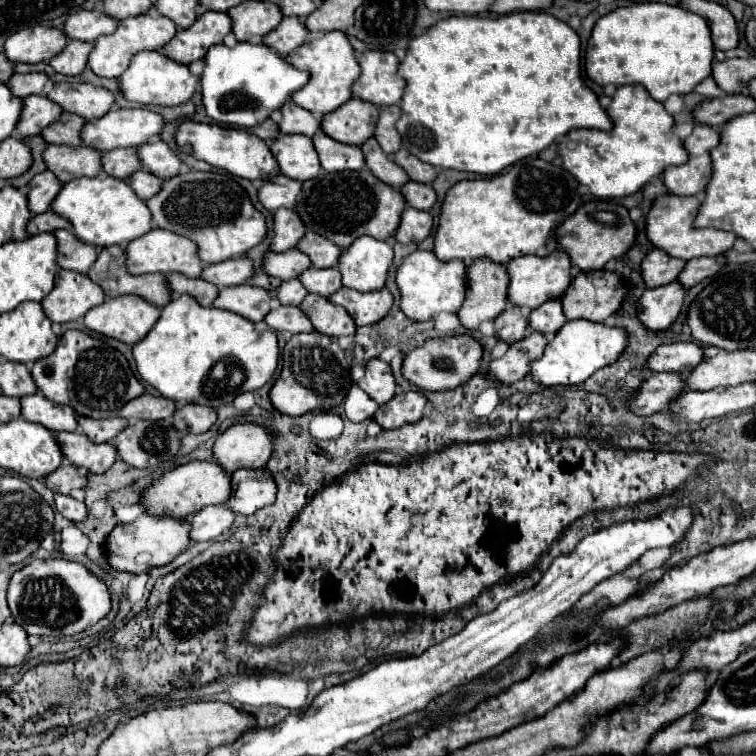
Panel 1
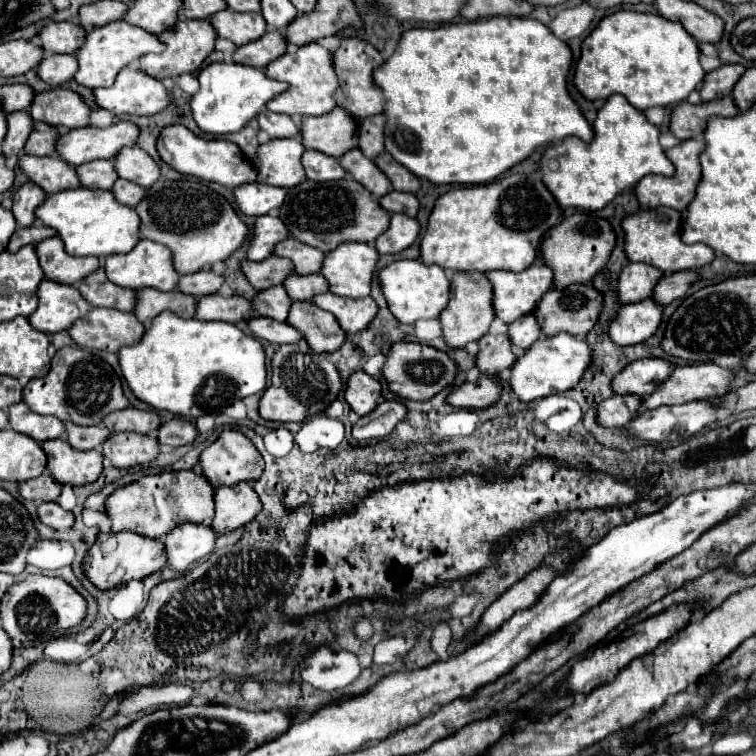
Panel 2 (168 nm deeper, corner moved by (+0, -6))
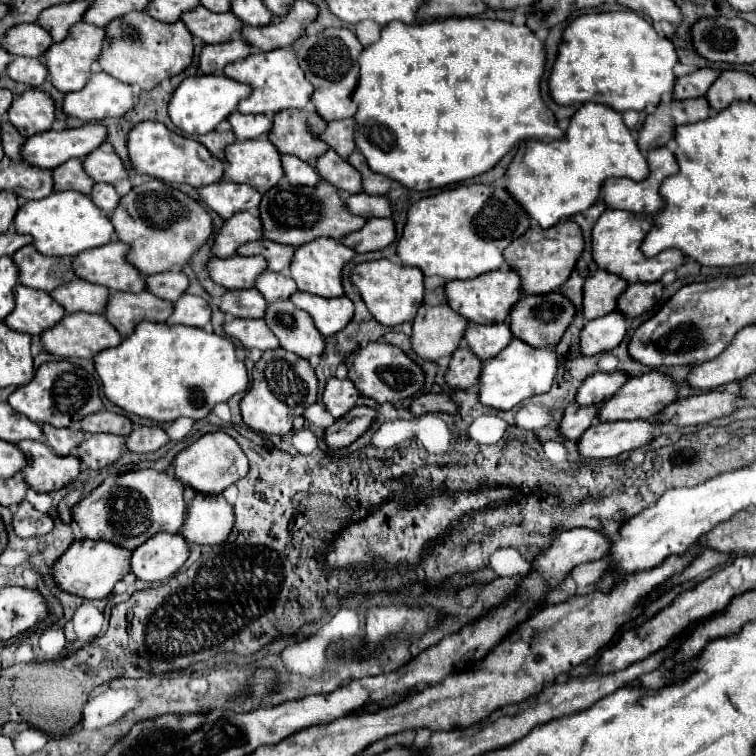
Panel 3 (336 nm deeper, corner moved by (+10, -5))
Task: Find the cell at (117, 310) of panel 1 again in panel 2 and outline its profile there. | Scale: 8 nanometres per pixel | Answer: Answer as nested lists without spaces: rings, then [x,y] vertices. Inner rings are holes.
[[[92,308],[84,318],[78,318],[68,328],[68,334],[78,348],[116,352],[122,346],[132,346],[138,342],[144,334],[144,326],[132,312]]]

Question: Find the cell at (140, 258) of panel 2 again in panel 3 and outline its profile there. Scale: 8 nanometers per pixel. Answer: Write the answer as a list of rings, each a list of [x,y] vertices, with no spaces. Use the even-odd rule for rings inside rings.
[[[112,241],[100,249],[88,249],[74,257],[78,277],[104,285],[110,291],[144,291],[144,275],[126,259],[128,245]]]

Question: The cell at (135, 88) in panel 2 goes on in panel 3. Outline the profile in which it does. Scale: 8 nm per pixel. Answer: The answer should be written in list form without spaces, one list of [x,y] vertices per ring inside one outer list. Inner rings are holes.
[[[96,71],[88,85],[80,91],[68,93],[64,99],[66,115],[76,115],[84,121],[100,121],[106,117],[122,117],[134,107],[132,87]]]

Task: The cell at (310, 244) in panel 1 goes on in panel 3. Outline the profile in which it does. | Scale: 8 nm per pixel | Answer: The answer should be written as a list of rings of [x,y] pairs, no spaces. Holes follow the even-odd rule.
[[[258,239],[258,241],[250,241],[250,243],[242,245],[238,249],[238,253],[240,255],[264,255],[270,271],[286,271],[288,265],[292,263],[294,247],[280,245],[280,243],[274,243],[268,239]]]

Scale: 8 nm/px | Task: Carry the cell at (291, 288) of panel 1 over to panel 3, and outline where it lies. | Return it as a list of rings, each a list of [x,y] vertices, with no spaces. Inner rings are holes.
[[[242,289],[242,291],[226,291],[220,301],[220,309],[224,313],[232,313],[244,319],[262,319],[266,313],[268,303],[264,295],[256,289]]]

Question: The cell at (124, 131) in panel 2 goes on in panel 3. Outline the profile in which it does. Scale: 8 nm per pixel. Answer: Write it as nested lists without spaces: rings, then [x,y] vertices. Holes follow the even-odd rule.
[[[88,123],[78,129],[46,131],[32,135],[24,143],[24,161],[40,169],[56,169],[64,161],[78,157],[84,159],[88,153],[98,149],[108,137],[108,131],[100,123]]]

